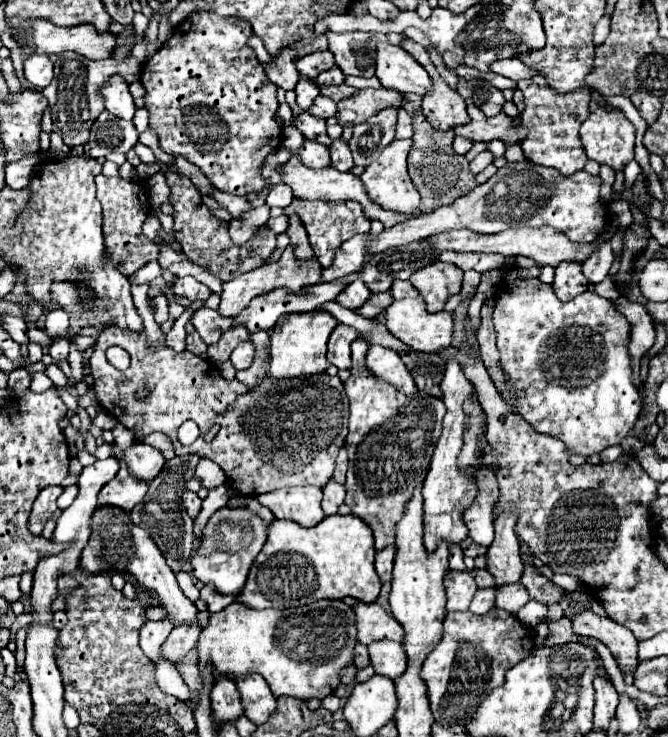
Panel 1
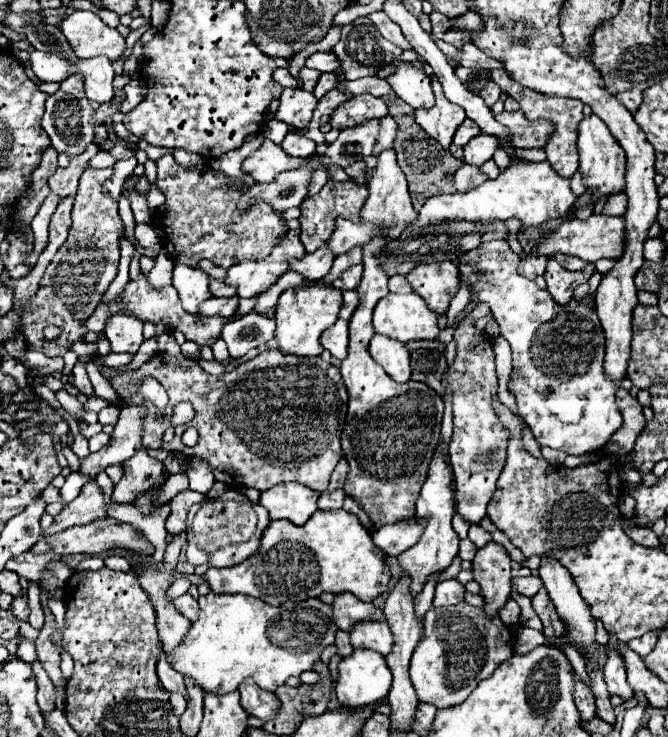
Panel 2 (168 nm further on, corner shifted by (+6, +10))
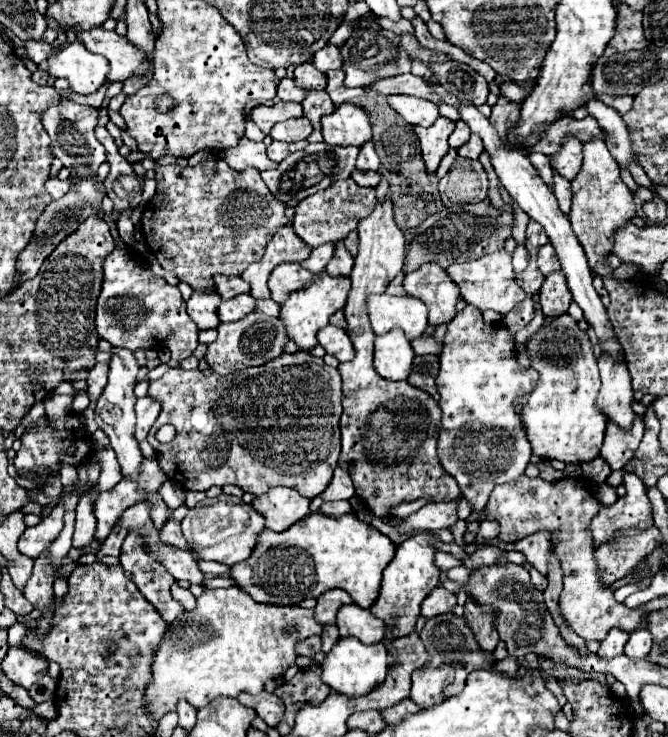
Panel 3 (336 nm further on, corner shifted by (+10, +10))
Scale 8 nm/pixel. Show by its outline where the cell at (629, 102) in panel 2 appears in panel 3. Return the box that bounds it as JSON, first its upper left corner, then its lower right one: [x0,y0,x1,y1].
[596,95,632,115]

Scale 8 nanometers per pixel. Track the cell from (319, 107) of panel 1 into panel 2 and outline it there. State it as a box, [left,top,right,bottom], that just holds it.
[274,89,318,129]

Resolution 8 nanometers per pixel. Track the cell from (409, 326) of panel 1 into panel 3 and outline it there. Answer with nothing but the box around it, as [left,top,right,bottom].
[368,293,428,341]

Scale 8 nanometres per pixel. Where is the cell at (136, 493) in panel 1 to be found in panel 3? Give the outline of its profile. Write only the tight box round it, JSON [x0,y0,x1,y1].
[18,493,80,559]

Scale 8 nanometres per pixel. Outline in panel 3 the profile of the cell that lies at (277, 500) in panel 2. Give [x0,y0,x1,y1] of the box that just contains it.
[252,487,310,531]

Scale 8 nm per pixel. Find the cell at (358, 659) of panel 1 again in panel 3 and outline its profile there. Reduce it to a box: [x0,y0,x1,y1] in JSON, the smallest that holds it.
[322,625,340,653]

